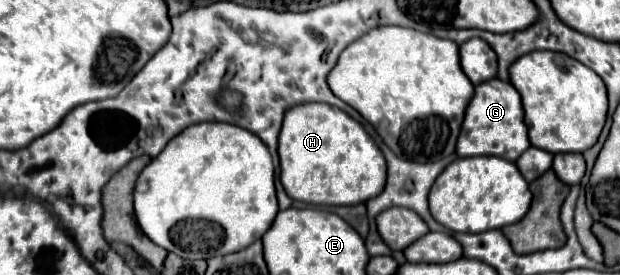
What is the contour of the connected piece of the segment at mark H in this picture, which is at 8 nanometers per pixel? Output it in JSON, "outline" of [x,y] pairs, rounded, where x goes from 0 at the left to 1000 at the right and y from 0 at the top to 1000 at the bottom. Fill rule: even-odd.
{"outline":[[[516,371],[484,378],[461,407],[452,473],[452,655],[465,713],[513,749],[574,749],[600,727],[623,669],[623,582],[584,465],[558,407]]]}

